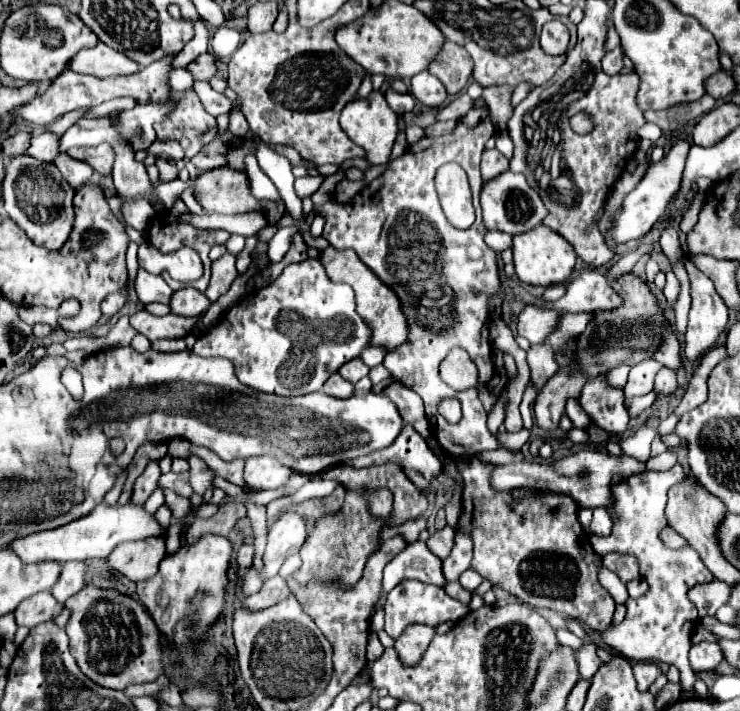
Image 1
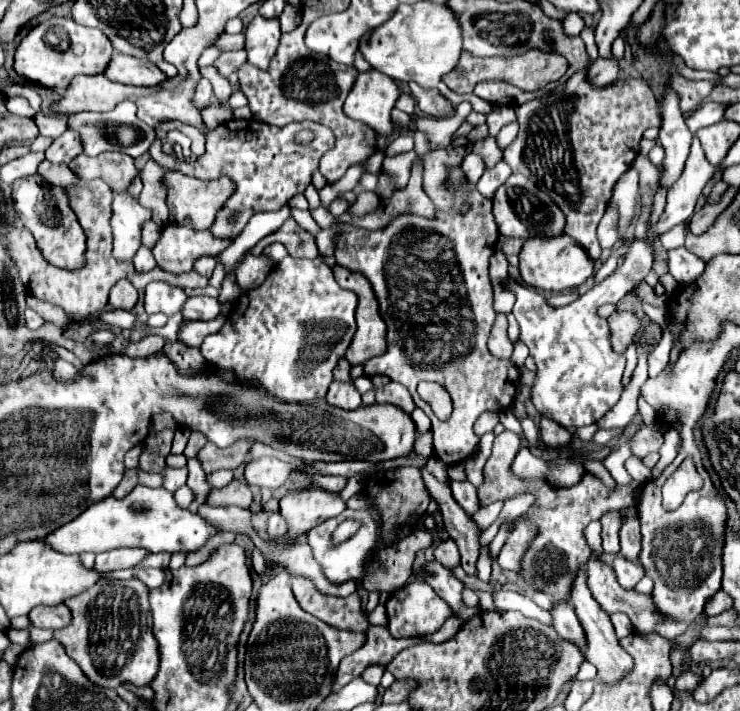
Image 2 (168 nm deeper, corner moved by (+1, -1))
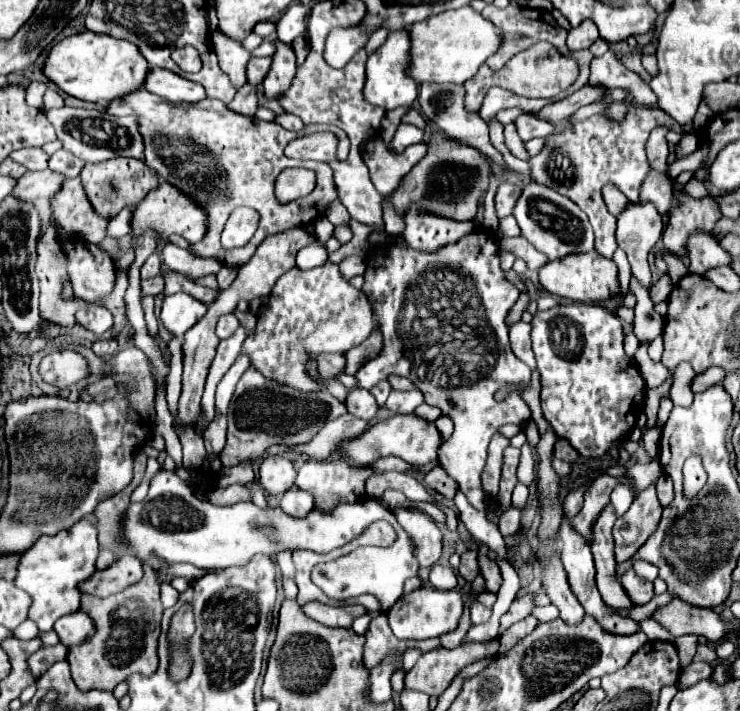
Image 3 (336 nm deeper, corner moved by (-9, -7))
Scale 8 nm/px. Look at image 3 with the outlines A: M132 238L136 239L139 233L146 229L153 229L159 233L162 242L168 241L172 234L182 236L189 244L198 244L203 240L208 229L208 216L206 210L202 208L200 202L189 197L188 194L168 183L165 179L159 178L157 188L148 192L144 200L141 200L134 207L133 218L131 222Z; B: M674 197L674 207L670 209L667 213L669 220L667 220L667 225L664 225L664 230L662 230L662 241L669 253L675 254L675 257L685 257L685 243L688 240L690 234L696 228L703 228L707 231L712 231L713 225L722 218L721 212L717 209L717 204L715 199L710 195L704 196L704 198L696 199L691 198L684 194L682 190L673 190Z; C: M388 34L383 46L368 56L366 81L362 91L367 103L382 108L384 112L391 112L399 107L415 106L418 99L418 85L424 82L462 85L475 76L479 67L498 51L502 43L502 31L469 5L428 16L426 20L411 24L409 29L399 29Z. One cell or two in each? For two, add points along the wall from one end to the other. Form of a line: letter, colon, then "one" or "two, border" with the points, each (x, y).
A: one
B: one
C: two, border (408, 29), (409, 60), (405, 67), (405, 73), (418, 84)

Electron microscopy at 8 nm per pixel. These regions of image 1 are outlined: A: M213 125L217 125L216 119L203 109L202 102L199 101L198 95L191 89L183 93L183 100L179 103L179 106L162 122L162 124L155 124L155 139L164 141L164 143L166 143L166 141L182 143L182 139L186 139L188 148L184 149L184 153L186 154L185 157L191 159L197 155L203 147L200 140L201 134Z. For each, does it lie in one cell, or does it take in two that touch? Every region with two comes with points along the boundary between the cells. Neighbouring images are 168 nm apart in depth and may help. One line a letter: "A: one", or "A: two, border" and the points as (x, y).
A: one

